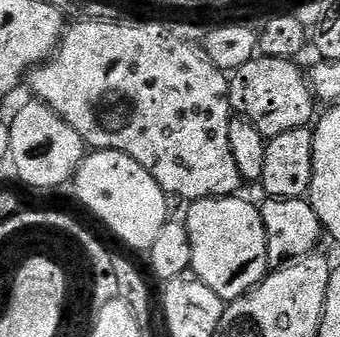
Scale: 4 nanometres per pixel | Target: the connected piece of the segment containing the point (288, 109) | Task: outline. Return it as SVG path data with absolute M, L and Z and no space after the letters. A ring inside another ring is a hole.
M260 55L228 74L229 108L238 117L244 117L266 139L283 135L283 131L306 128L314 120L313 87L306 70L290 58L271 58ZM310 120L310 121L309 121Z

